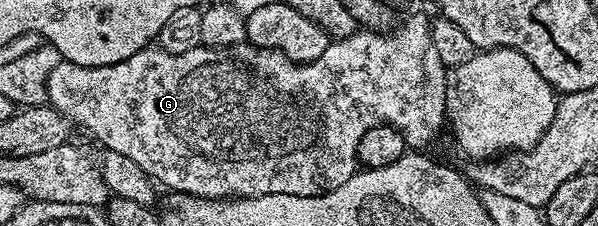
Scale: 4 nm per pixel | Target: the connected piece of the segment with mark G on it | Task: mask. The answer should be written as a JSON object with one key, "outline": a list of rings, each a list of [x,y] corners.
{"outline":[[[412,16],[400,29],[387,34],[371,30],[357,30],[350,36],[336,38],[329,43],[322,58],[312,60],[308,64],[297,65],[295,60],[285,56],[279,50],[261,50],[253,48],[245,42],[235,50],[227,48],[205,48],[186,50],[186,54],[170,54],[159,46],[149,46],[138,54],[126,58],[110,66],[94,66],[83,68],[77,64],[63,62],[50,71],[47,83],[47,103],[57,108],[73,125],[85,128],[94,139],[109,152],[124,154],[135,165],[140,166],[148,179],[157,185],[165,184],[173,188],[173,193],[185,196],[201,196],[207,200],[223,200],[237,196],[265,196],[266,194],[294,194],[295,196],[321,196],[327,192],[338,190],[358,171],[358,146],[363,136],[374,130],[384,119],[384,96],[408,96],[408,68],[416,68],[416,64],[424,64],[424,60],[436,60],[432,52],[424,56],[424,48],[428,48],[428,40],[432,37],[429,17]]]}

